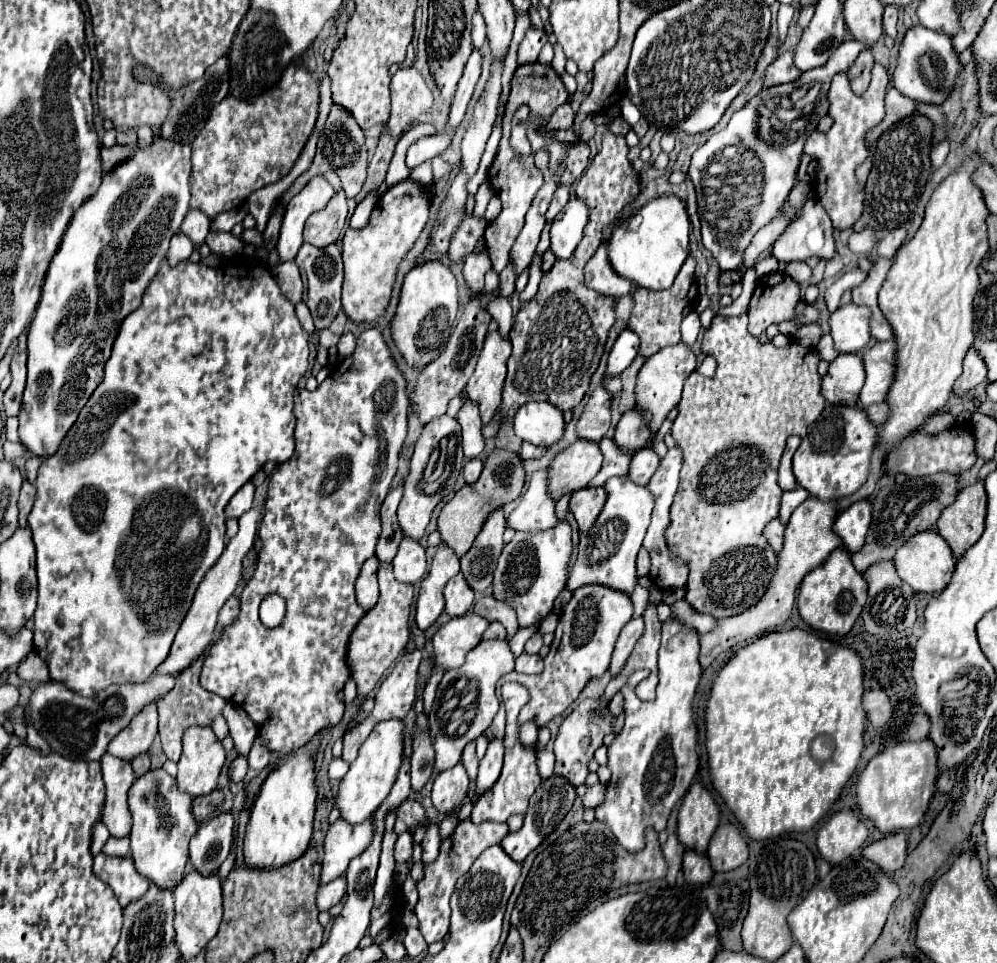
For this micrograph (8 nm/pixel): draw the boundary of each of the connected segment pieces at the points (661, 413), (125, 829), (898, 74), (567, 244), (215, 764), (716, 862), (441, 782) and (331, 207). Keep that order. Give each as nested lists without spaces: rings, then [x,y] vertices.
[[[677,343],[675,347],[665,347],[661,351],[657,351],[655,355],[651,355],[643,363],[643,367],[639,369],[635,393],[637,393],[637,407],[641,411],[649,411],[653,415],[653,419],[651,419],[651,431],[657,431],[661,427],[661,423],[665,421],[667,413],[679,403],[683,383],[685,383],[685,379],[695,369],[697,369],[697,355],[685,343]]]
[[[105,753],[101,757],[103,779],[107,787],[105,807],[101,821],[107,825],[113,837],[125,837],[131,831],[131,813],[127,809],[127,791],[135,781],[131,761]]]
[[[913,27],[905,33],[905,39],[899,49],[899,61],[893,73],[895,89],[899,89],[905,97],[929,103],[929,105],[943,105],[955,89],[957,77],[961,73],[959,55],[953,49],[953,39],[945,33],[931,31],[927,27]]]
[[[577,195],[567,201],[551,227],[551,249],[559,259],[573,255],[583,239],[583,229],[589,223],[591,207]]]
[[[189,727],[183,735],[183,755],[177,763],[179,789],[191,797],[217,789],[225,749],[211,727]]]
[[[731,823],[719,825],[707,847],[713,871],[733,871],[747,861],[747,841]]]
[[[457,763],[447,771],[441,771],[433,781],[433,793],[431,793],[435,809],[439,813],[457,811],[467,793],[467,787],[469,787],[469,777],[461,763]]]
[[[335,193],[329,205],[317,213],[313,213],[305,223],[303,241],[315,247],[327,247],[335,243],[341,235],[347,221],[347,203],[345,193]]]

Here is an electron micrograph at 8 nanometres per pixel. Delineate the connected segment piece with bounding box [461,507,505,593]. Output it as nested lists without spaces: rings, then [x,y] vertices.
[[[499,507],[493,513],[489,513],[473,547],[469,549],[465,559],[461,559],[461,571],[469,587],[477,593],[483,593],[491,587],[497,559],[505,547],[503,531],[505,531],[505,515],[503,509]]]

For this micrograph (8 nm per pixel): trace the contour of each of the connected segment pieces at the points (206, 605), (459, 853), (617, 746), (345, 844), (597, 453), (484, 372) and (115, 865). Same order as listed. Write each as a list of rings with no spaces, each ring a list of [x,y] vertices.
[[[257,505],[257,507],[249,509],[239,519],[239,533],[227,543],[223,555],[213,565],[213,571],[209,571],[209,575],[205,575],[205,583],[201,583],[201,587],[197,587],[197,595],[193,597],[191,609],[189,609],[189,613],[185,615],[185,619],[181,623],[181,631],[177,631],[177,639],[173,641],[169,659],[165,659],[165,663],[161,663],[161,671],[157,671],[157,673],[167,673],[167,675],[181,673],[213,641],[217,615],[219,615],[223,603],[235,593],[235,587],[237,587],[237,583],[241,579],[241,561],[253,549],[253,541],[255,541],[255,533],[257,533],[257,523],[261,521],[261,517],[263,517],[263,505]]]
[[[471,819],[461,821],[455,831],[441,843],[441,853],[433,863],[423,865],[423,879],[417,883],[419,901],[415,907],[415,915],[419,917],[419,931],[425,937],[427,943],[441,941],[449,931],[449,897],[453,893],[453,887],[457,883],[457,877],[465,875],[473,861],[491,845],[497,845],[503,841],[503,837],[509,833],[507,823],[479,823],[475,825]]]
[[[681,625],[681,629],[659,649],[659,685],[653,701],[639,701],[635,687],[649,671],[637,671],[621,689],[625,695],[625,725],[609,747],[611,779],[607,797],[595,809],[595,817],[605,821],[623,849],[637,853],[645,847],[643,829],[651,825],[657,833],[665,829],[673,805],[687,793],[695,779],[697,761],[697,723],[693,699],[703,669],[699,665],[699,633]]]
[[[367,817],[359,825],[351,825],[345,819],[331,823],[325,835],[325,857],[321,861],[321,883],[329,883],[341,877],[349,861],[365,851],[375,835],[375,819]]]
[[[575,441],[561,451],[549,467],[549,493],[559,499],[563,493],[573,493],[589,485],[599,473],[603,453],[595,441]]]
[[[499,331],[489,333],[485,339],[485,347],[477,359],[477,367],[465,387],[467,395],[479,403],[481,419],[485,425],[493,419],[499,407],[509,357],[511,357],[509,339],[499,335]]]
[[[99,853],[93,865],[95,875],[105,881],[125,907],[133,899],[141,899],[149,889],[149,879],[139,875],[131,857],[109,857]]]

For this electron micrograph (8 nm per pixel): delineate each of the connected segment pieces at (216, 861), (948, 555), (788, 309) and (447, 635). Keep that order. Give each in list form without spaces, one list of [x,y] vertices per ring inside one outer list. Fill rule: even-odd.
[[[225,811],[199,825],[189,843],[189,861],[197,871],[201,871],[201,875],[215,875],[229,855],[233,823],[231,811]]]
[[[923,531],[923,533],[913,535],[913,537],[897,551],[893,563],[895,563],[895,569],[897,569],[899,577],[901,577],[907,585],[911,585],[915,591],[937,595],[937,593],[941,593],[941,591],[951,583],[951,577],[953,577],[953,573],[955,573],[957,559],[955,559],[953,551],[951,551],[951,547],[947,545],[947,541],[945,541],[937,531]]]
[[[771,273],[757,281],[749,303],[749,331],[755,337],[771,323],[781,323],[793,317],[795,305],[799,303],[799,285],[785,273]]]
[[[467,611],[461,617],[453,617],[433,635],[433,651],[435,665],[441,665],[445,671],[453,667],[461,667],[465,663],[465,655],[479,645],[481,635],[489,627],[487,619]]]

